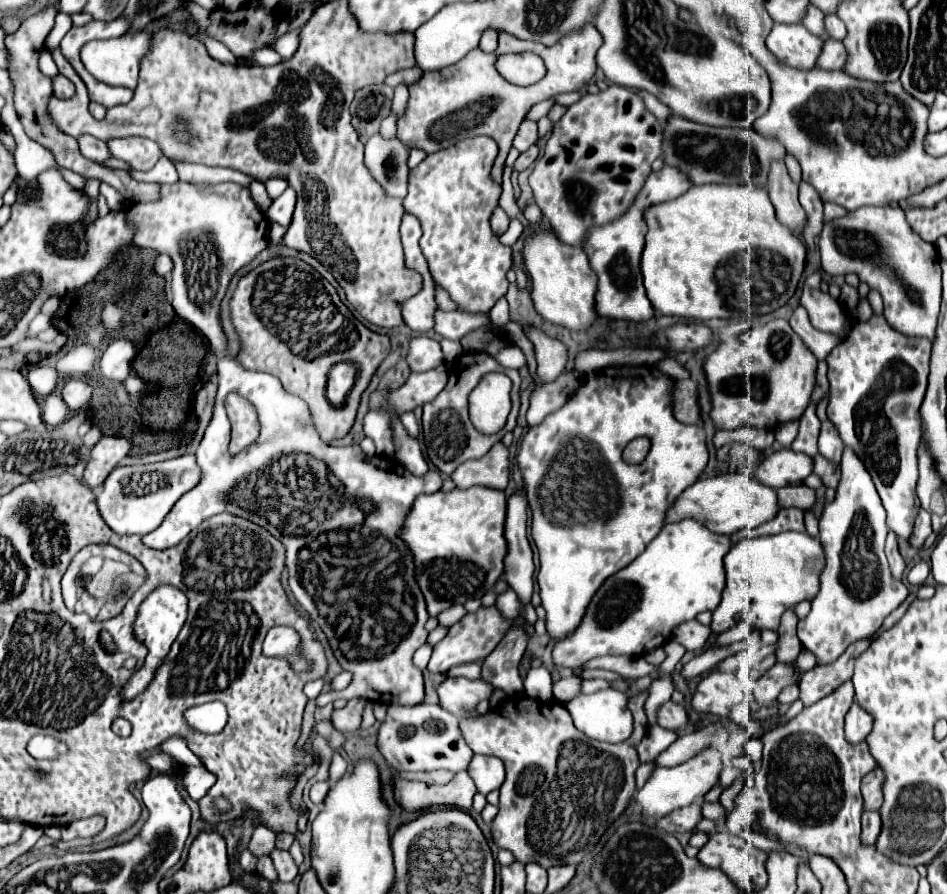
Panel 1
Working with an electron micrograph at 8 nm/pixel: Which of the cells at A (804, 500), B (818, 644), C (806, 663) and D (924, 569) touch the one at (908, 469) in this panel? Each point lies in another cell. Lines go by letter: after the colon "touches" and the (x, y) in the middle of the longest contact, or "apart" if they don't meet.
A: apart
B: touches (873, 484)
C: apart
D: apart

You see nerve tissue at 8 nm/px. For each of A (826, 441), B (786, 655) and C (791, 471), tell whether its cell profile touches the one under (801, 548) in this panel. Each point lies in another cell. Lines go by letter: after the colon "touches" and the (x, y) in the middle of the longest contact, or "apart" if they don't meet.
A: apart
B: touches (781, 616)
C: apart

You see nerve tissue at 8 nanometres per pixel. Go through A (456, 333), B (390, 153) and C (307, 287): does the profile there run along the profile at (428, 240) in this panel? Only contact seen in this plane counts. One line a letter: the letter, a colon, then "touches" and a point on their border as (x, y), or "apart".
A: touches (472, 313)
B: touches (407, 177)
C: apart

